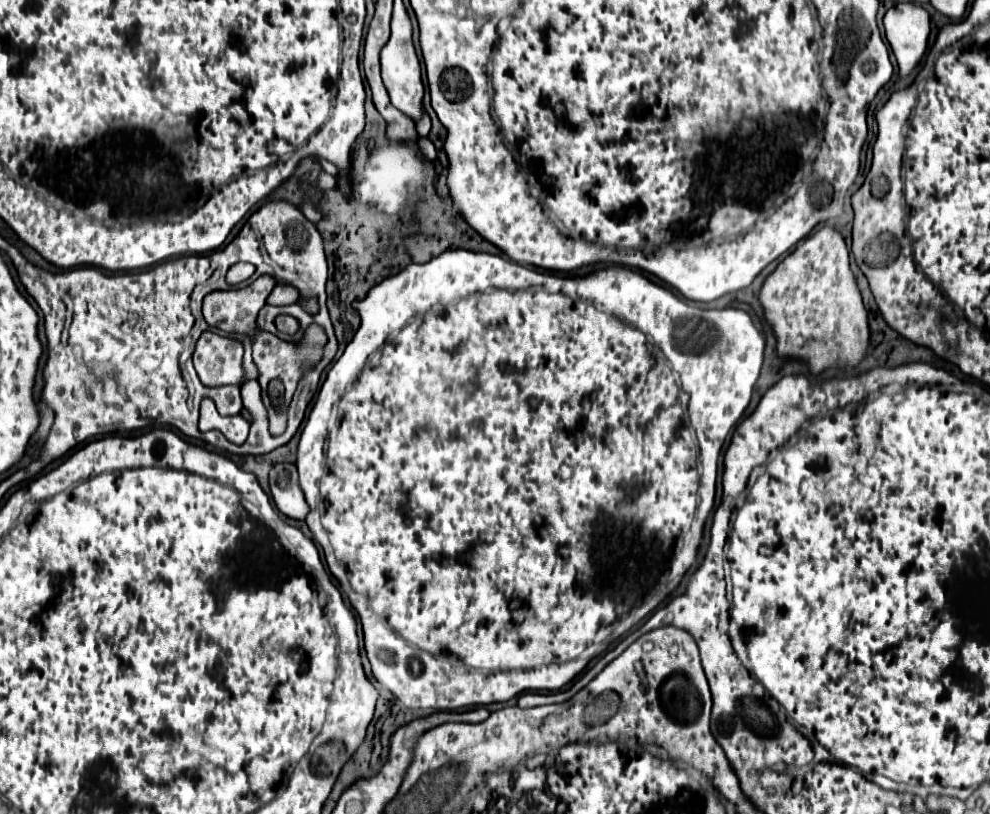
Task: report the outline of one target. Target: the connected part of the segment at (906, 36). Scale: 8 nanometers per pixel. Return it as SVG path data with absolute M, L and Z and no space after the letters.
M899 3L885 13L883 25L899 63L899 75L907 77L927 49L931 33L929 13L917 3Z

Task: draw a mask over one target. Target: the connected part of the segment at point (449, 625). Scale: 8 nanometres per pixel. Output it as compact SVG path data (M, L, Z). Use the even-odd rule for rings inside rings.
M455 249L455 251L441 253L439 257L431 259L429 263L409 265L401 273L397 273L393 277L387 277L385 281L375 285L363 301L357 303L357 311L361 315L361 327L355 333L353 341L347 345L345 353L335 361L335 365L327 373L327 379L325 379L325 383L319 391L319 399L315 401L313 411L311 411L311 415L309 415L305 427L303 427L303 433L301 433L301 441L299 441L299 449L297 449L297 469L299 469L301 489L305 493L305 499L307 499L309 507L311 507L305 523L309 525L309 529L313 533L313 541L323 550L326 563L329 563L329 569L331 569L333 577L339 581L339 587L345 591L345 595L349 597L349 603L361 619L361 623L363 623L365 651L367 651L367 659L371 663L373 675L377 677L377 681L381 685L385 685L409 709L457 711L457 709L471 707L471 705L505 703L505 701L513 699L515 695L519 695L523 691L559 691L563 685L567 685L571 679L575 679L579 673L582 673L591 659L599 656L605 650L607 651L608 647L626 635L633 625L637 625L641 619L645 619L649 613L657 609L659 603L671 591L675 591L679 587L683 575L695 563L697 551L699 551L699 545L701 545L701 539L703 539L703 528L706 519L714 507L717 457L721 453L721 447L723 447L723 441L725 441L727 433L733 429L733 421L737 421L743 415L745 407L749 405L749 399L751 399L749 393L755 387L755 381L759 377L759 369L761 369L764 361L766 345L764 334L754 325L751 316L746 311L733 309L733 307L713 309L713 311L691 307L683 299L679 299L675 293L671 293L669 289L651 283L643 275L639 275L639 273L635 273L635 271L626 267L613 265L605 267L605 269L599 269L599 271L595 271L591 275L585 275L585 277L562 277L551 272L539 272L531 267L518 265L513 261L499 257L499 255L473 253L473 251L465 251L465 249ZM560 281L563 293L551 293L551 291L560 289ZM381 381L393 383L395 389L393 389L393 385L385 385ZM343 393L345 393L345 413L339 409L339 405L343 401ZM653 567L663 569L663 573L659 573L659 577L657 577Z

